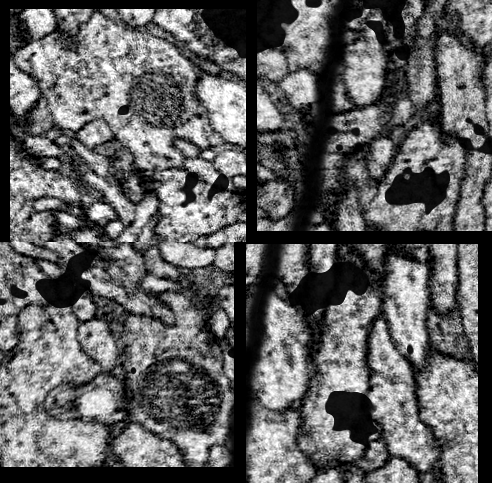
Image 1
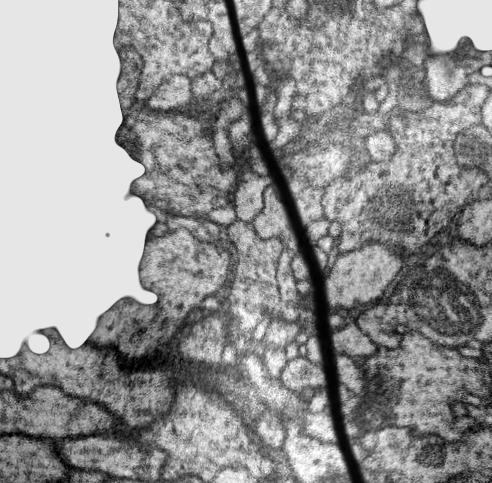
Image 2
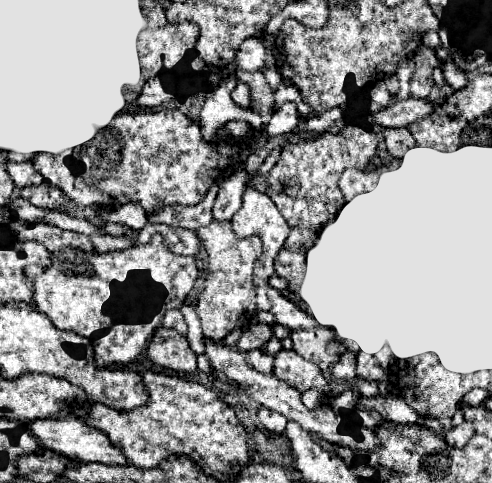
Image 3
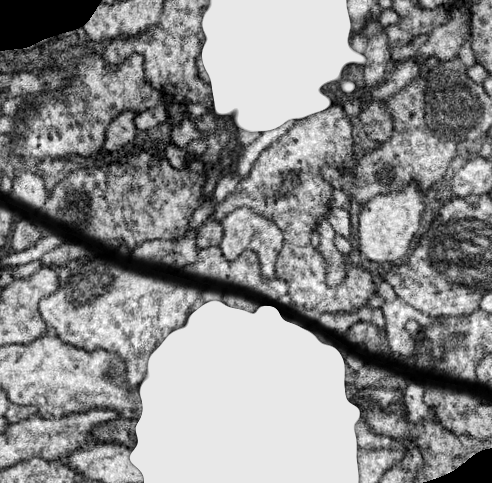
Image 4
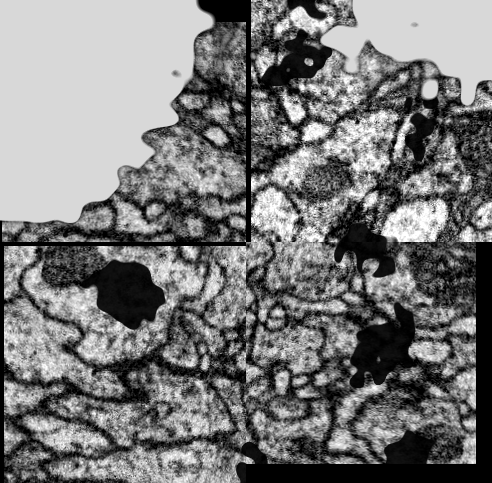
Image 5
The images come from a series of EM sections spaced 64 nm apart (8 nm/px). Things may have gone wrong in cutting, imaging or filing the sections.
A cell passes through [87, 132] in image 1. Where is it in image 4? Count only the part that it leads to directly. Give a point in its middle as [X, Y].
[378, 124]

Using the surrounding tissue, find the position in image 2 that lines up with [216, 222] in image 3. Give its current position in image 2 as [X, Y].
[242, 222]

